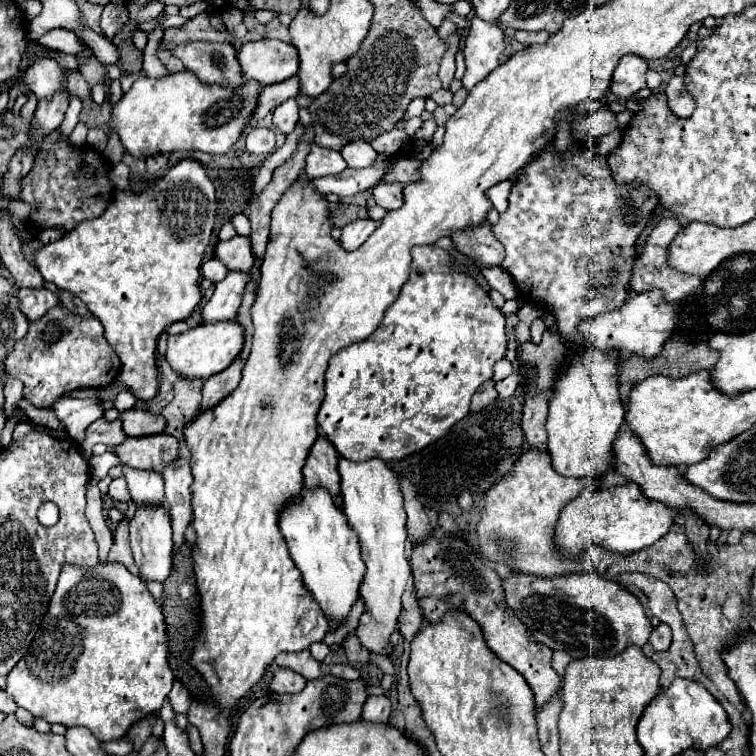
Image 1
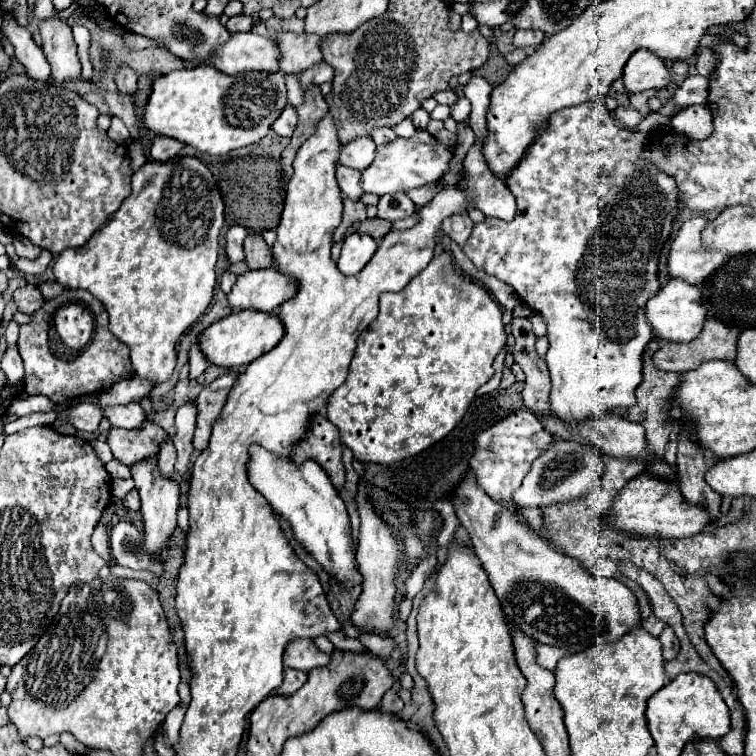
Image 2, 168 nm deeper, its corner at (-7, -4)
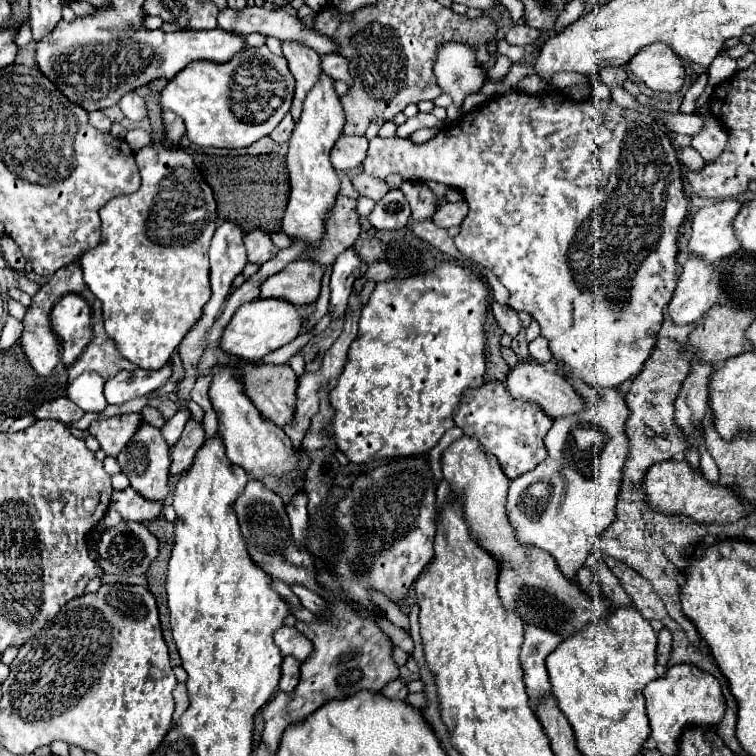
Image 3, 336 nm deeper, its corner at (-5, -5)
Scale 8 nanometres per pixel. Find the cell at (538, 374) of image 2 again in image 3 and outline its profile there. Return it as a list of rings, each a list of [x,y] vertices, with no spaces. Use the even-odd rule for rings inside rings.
[[[492,302],[490,308],[492,308],[492,314],[494,314],[498,326],[500,326],[504,332],[508,332],[510,336],[516,336],[518,330],[520,330],[520,320],[518,320],[516,312],[514,312],[512,308],[504,306],[504,304],[498,304],[498,302]]]

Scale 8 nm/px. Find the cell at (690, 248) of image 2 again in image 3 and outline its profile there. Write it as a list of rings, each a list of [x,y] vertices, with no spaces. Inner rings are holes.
[[[730,198],[700,208],[692,220],[690,250],[706,262],[716,262],[738,252],[740,242],[734,236],[732,222],[740,212],[740,206],[742,200]]]

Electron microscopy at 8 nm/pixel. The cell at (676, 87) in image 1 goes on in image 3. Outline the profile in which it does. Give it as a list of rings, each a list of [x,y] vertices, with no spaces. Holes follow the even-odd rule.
[[[702,118],[702,120],[706,122],[706,126],[700,134],[692,138],[692,148],[696,148],[706,162],[714,162],[724,152],[728,134],[716,118]]]

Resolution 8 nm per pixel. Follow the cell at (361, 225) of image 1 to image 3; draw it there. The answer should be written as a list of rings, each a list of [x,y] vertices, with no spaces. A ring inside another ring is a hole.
[[[348,248],[338,256],[338,260],[332,266],[332,276],[330,276],[330,314],[332,320],[342,318],[346,310],[348,296],[352,292],[352,284],[356,280],[358,268],[362,260],[354,252],[354,248]]]

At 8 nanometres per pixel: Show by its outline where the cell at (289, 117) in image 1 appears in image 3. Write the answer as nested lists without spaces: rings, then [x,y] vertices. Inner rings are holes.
[[[286,114],[286,116],[284,116],[284,120],[276,126],[276,130],[272,130],[270,138],[272,138],[274,142],[284,144],[284,142],[288,142],[288,138],[290,138],[292,130],[294,130],[294,120],[292,120],[292,116],[290,116],[290,114]]]

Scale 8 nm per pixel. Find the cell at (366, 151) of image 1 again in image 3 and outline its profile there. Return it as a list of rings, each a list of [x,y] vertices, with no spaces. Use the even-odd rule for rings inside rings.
[[[340,136],[332,148],[330,162],[338,172],[352,170],[362,164],[362,160],[366,158],[366,150],[368,150],[366,136]]]

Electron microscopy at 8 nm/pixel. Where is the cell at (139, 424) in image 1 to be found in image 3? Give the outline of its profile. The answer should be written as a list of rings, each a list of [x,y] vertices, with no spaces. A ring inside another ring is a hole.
[[[84,372],[72,382],[66,382],[64,396],[70,398],[74,404],[78,404],[84,412],[102,412],[106,408],[106,398],[102,394],[104,380],[100,374]]]

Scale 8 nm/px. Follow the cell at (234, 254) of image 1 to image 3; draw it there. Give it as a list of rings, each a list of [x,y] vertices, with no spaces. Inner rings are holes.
[[[262,230],[248,232],[244,236],[244,244],[246,244],[248,260],[254,262],[254,264],[258,264],[258,266],[264,264],[264,262],[268,262],[278,252],[278,248],[270,240],[270,234],[266,234]]]

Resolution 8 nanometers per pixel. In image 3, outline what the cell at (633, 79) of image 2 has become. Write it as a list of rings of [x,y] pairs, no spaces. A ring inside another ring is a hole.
[[[660,42],[642,48],[628,62],[628,70],[658,92],[678,92],[686,80],[684,60]]]

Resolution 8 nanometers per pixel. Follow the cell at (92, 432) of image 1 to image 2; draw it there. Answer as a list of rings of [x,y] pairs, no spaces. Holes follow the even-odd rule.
[[[82,401],[78,403],[72,411],[70,411],[70,423],[80,429],[80,431],[88,431],[88,433],[96,433],[102,421],[102,411],[100,407],[96,407],[94,403]]]

